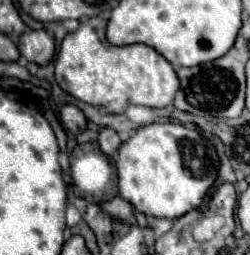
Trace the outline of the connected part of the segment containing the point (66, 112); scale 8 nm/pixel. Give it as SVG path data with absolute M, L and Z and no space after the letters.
M72 104L62 106L60 120L62 120L64 128L70 130L70 132L74 132L74 134L78 134L78 132L82 132L86 128L86 118L84 118L82 110L76 108L76 106L72 106Z

